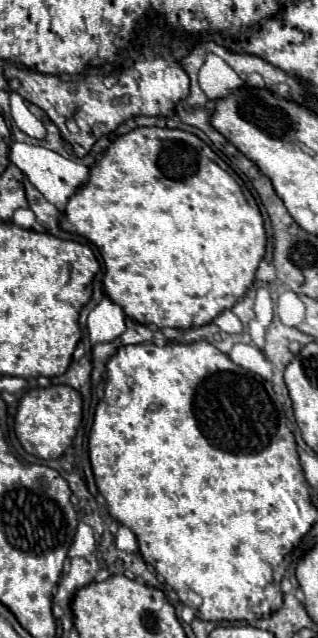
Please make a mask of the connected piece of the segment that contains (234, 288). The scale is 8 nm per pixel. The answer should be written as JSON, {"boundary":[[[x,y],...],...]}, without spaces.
{"boundary":[[[136,128],[120,138],[116,138],[102,160],[90,170],[90,180],[72,200],[68,200],[66,206],[66,222],[68,228],[80,236],[86,236],[102,254],[106,274],[104,274],[104,290],[106,296],[116,300],[128,312],[130,318],[134,318],[140,324],[154,324],[158,328],[194,328],[194,326],[204,326],[210,324],[218,314],[224,310],[232,308],[254,284],[254,276],[258,270],[258,264],[266,252],[266,230],[264,230],[264,220],[258,210],[258,204],[250,198],[244,196],[240,184],[226,172],[222,170],[216,162],[212,162],[206,156],[196,156],[196,136],[184,130],[172,130],[172,128]]]}

